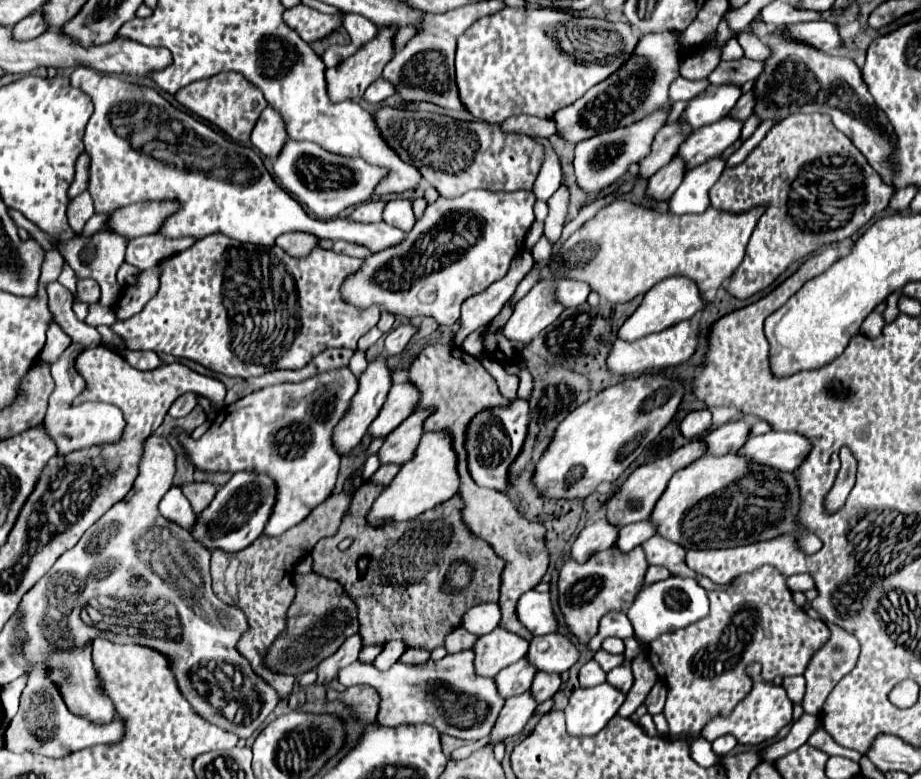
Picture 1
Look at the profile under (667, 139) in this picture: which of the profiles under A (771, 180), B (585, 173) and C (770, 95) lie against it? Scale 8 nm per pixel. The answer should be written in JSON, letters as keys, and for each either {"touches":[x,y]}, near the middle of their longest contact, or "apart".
{"A":"apart","B":{"touches":[650,145]},"C":"apart"}

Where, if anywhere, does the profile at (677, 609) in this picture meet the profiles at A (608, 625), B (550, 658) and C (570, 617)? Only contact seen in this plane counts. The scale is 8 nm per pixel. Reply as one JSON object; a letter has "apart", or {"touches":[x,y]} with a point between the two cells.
{"A":{"touches":[630,623]},"B":"apart","C":{"touches":[634,598]}}

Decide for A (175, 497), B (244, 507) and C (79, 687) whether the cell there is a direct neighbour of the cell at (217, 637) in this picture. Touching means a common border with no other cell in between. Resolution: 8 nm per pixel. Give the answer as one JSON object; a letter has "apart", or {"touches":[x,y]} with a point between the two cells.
{"A":{"touches":[168,518]},"B":{"touches":[198,542]},"C":{"touches":[62,694]}}

